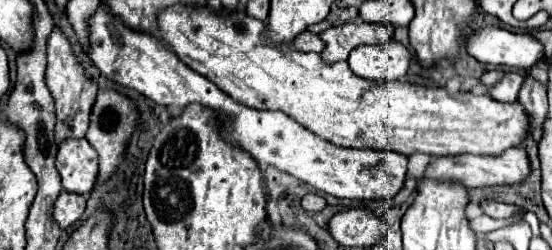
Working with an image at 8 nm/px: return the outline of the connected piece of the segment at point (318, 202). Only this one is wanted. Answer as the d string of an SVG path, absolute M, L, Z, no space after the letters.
M310 192L310 194L306 194L306 196L302 198L302 208L304 208L306 212L316 212L316 210L322 210L324 206L326 206L326 200L324 200L320 194Z

